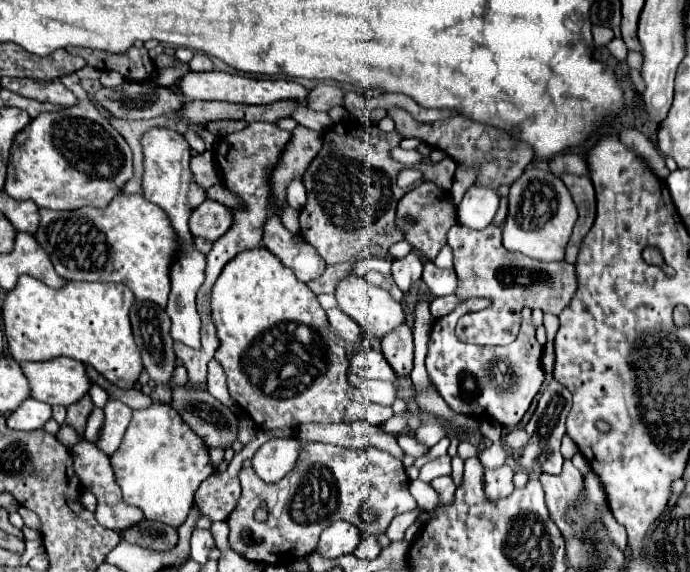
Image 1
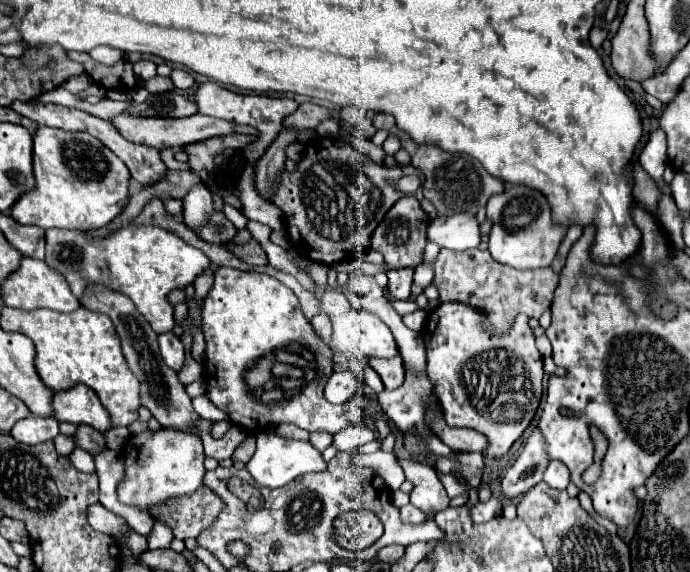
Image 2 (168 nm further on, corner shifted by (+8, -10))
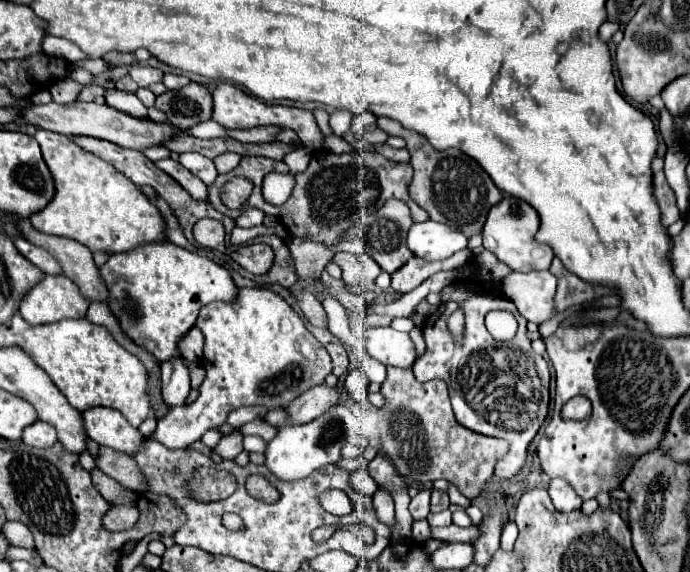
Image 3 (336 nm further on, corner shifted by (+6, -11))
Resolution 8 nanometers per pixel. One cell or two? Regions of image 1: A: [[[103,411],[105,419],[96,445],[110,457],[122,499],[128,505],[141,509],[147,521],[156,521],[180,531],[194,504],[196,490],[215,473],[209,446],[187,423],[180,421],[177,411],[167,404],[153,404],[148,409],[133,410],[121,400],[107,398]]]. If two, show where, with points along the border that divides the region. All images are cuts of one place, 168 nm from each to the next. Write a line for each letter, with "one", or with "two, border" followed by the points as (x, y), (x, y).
A: two, border (133, 410), (119, 445), (109, 456)

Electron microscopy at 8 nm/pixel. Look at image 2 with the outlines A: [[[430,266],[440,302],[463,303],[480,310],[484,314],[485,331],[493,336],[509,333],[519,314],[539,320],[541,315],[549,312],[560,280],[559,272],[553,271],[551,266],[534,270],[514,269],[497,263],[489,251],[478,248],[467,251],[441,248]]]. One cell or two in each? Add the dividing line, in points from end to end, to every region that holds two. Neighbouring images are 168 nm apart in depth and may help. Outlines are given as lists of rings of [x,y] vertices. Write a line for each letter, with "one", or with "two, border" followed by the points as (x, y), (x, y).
A: one

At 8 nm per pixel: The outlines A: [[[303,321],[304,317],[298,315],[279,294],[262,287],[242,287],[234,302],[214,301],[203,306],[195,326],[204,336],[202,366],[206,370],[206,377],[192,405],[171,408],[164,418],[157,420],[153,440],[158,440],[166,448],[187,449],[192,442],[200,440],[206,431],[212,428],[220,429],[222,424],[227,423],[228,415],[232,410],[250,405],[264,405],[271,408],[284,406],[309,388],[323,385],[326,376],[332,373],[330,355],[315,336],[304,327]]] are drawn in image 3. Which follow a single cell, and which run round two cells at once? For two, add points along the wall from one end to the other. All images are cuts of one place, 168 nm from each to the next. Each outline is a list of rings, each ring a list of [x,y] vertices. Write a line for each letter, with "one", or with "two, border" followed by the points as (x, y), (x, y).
A: one

